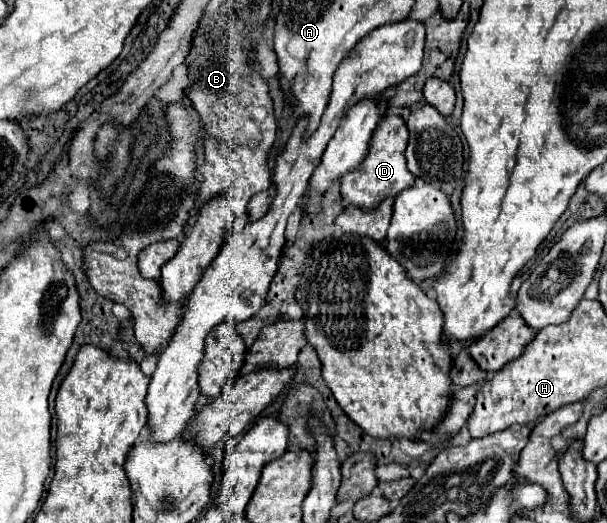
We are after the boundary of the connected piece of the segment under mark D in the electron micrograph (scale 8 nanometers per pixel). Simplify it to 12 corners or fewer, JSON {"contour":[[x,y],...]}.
{"contour":[[399,114],[377,124],[343,198],[371,212],[413,186],[409,130]]}

